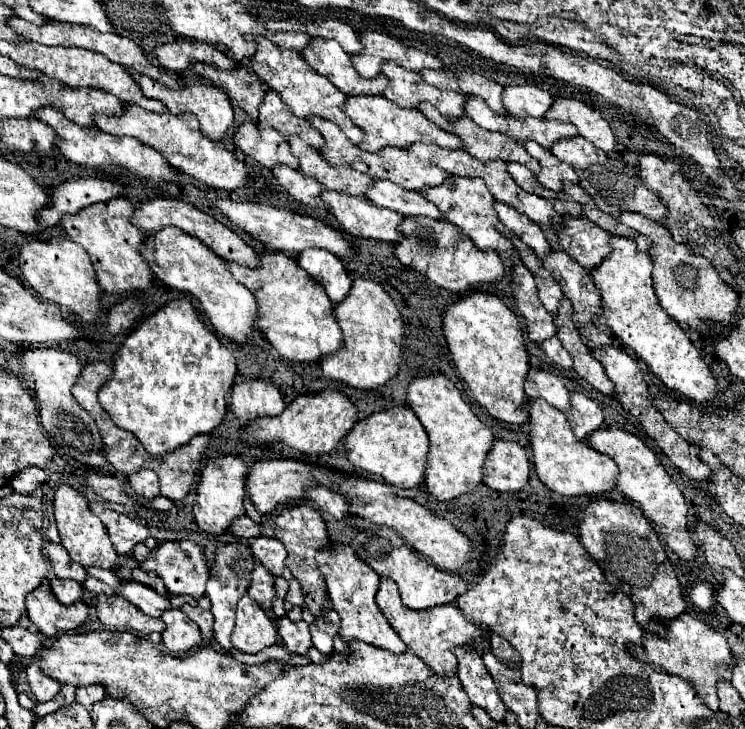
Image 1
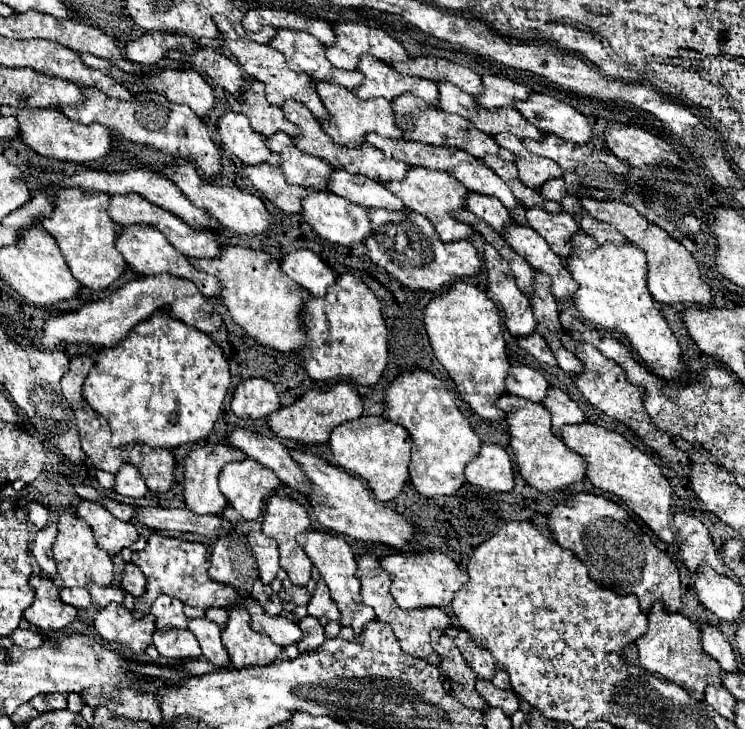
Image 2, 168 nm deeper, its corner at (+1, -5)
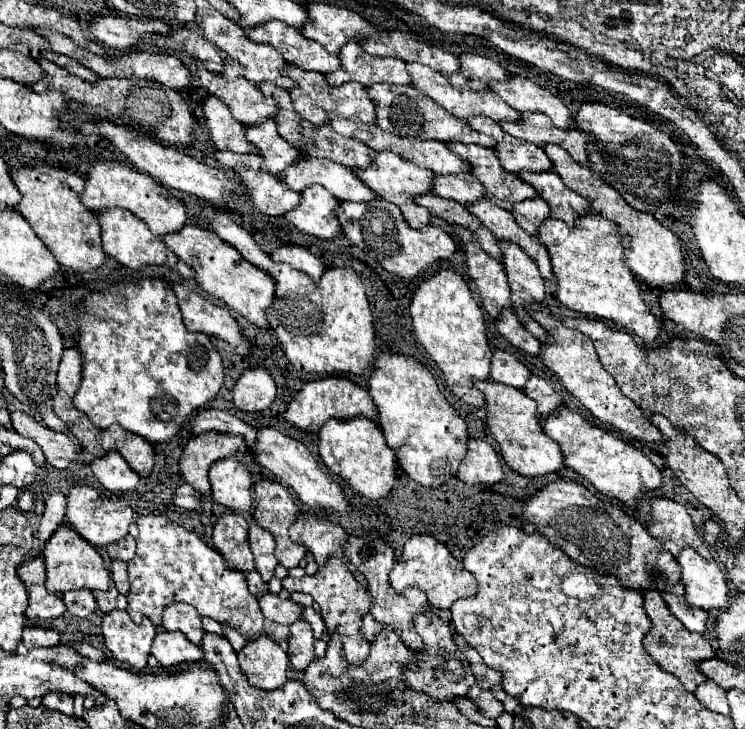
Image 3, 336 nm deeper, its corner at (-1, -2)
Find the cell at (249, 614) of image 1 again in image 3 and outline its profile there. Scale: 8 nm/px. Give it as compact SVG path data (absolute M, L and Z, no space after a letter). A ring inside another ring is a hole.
M269 636L247 642L237 656L251 686L269 692L281 688L287 682L287 652L281 650L279 644Z

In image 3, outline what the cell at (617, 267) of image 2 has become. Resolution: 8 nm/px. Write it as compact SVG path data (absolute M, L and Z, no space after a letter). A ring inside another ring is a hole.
M585 214L575 220L573 226L557 218L545 220L537 236L545 244L553 274L557 280L555 298L569 310L575 310L589 318L611 320L623 326L627 332L639 336L643 344L653 344L659 336L659 320L649 312L639 296L639 284L633 272L623 262L623 240L619 238L617 224L605 220L599 214Z

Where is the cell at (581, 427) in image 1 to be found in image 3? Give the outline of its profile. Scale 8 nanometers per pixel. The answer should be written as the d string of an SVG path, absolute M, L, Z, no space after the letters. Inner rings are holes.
M531 376L525 384L525 388L521 388L521 390L537 402L537 416L543 420L547 420L545 416L549 416L561 404L561 396L539 376Z

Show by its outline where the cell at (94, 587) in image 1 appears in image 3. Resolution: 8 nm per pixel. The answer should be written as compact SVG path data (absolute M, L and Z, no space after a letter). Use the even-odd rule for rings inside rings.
M111 586L111 588L105 590L105 592L95 592L95 600L97 600L97 604L99 604L99 610L101 610L101 612L111 612L111 610L115 610L115 600L117 600L117 596L119 596L119 592L117 592L115 586Z

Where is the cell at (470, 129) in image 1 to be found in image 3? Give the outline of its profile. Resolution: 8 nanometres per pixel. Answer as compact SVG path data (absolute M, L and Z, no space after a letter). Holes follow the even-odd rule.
M371 84L367 88L369 98L377 108L375 124L401 138L409 140L443 140L443 142L473 142L479 146L493 148L493 138L471 130L463 120L451 116L447 110L437 106L429 96L421 94L411 86L393 86L393 84Z

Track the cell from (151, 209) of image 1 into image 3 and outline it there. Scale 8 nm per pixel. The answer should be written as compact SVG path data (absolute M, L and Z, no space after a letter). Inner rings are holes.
M93 162L89 166L89 172L85 174L85 188L79 198L85 208L95 212L101 208L123 208L133 212L159 238L177 232L187 224L183 204L167 188L157 184L151 176L135 172L121 162Z

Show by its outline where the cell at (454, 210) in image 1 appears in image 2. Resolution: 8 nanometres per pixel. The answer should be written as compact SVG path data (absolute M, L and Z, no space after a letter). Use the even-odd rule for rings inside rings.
M411 167L411 171L407 173L407 177L403 181L391 181L391 183L387 183L387 189L391 189L395 195L399 195L399 199L405 203L407 209L425 215L433 223L433 227L437 229L437 233L443 241L459 241L459 239L469 241L477 235L473 227L467 227L465 223L455 219L455 211L465 209L465 199L469 195L469 191L453 175L445 175L443 171L429 171L423 167Z

